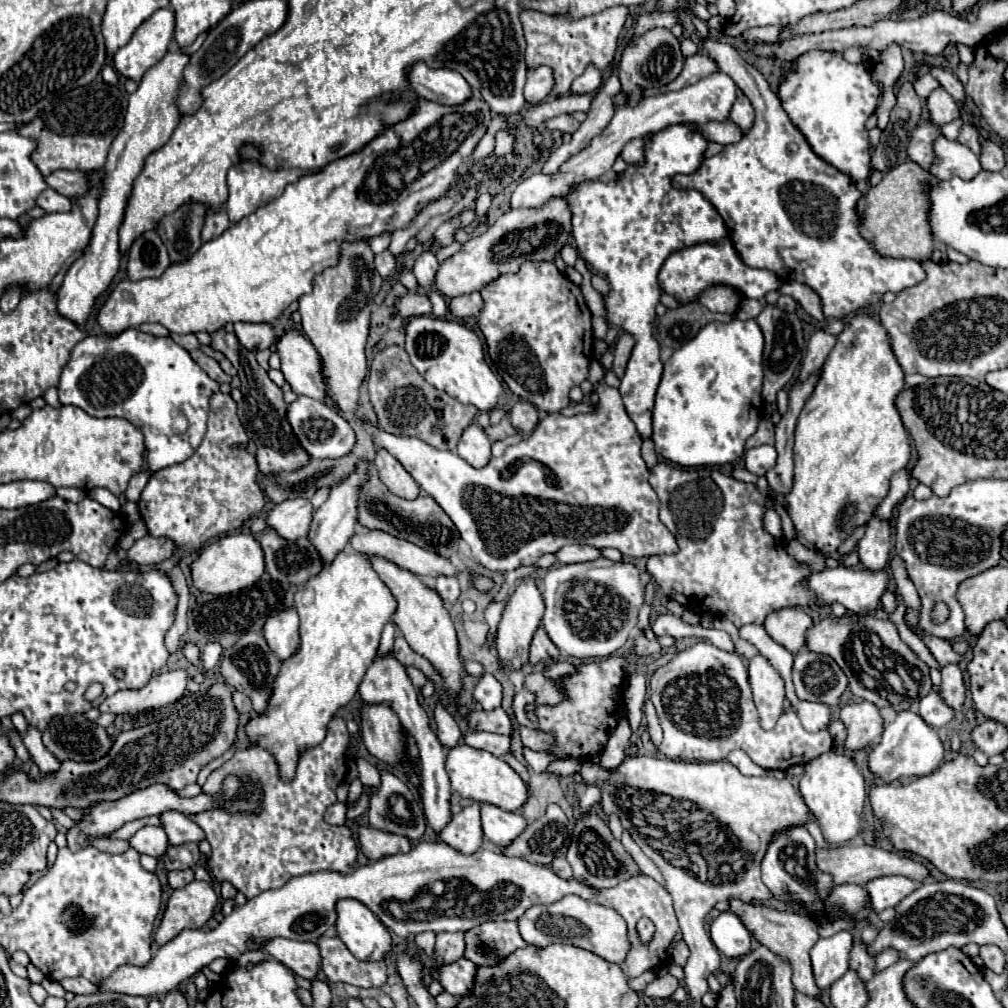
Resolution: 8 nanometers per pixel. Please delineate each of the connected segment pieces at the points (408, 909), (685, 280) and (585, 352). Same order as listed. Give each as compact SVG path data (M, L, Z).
M419 841L409 853L405 855L391 855L383 857L375 863L361 865L353 869L351 873L337 873L337 871L319 871L319 873L307 873L289 879L283 887L265 891L253 899L249 899L245 905L235 907L231 915L227 915L221 923L217 923L213 929L185 929L175 939L165 943L147 965L123 965L113 975L97 983L99 991L115 991L115 993L127 993L127 995L141 995L141 997L157 997L173 991L173 987L179 987L183 981L197 975L205 965L209 965L217 957L237 959L241 953L251 949L261 949L269 939L285 937L295 941L317 941L323 937L323 933L335 925L337 911L335 903L339 899L357 899L365 907L373 911L373 915L395 935L409 937L417 935L421 931L469 931L483 921L489 919L519 919L527 907L537 903L553 903L565 895L579 895L583 899L593 899L595 889L585 887L585 883L577 883L575 879L561 879L553 873L551 867L533 865L525 859L507 857L495 847L481 847L481 851L475 851L473 855L465 855L447 843L427 843Z
M725 235L719 243L697 243L697 245L673 251L665 259L665 263L659 271L659 285L665 293L673 295L681 303L689 303L689 301L697 299L697 295L701 291L709 289L711 285L729 285L729 287L741 291L747 299L761 301L769 291L775 291L781 287L781 279L779 279L779 275L775 275L769 269L753 269L753 267L745 265L741 261L739 253L735 251L731 239Z
M523 263L519 273L501 275L497 283L485 285L481 289L481 295L485 299L485 307L479 315L479 329L485 335L491 361L509 389L521 399L529 399L539 411L559 413L561 409L565 409L571 403L571 387L587 379L593 347L591 311L585 305L581 289L573 285L565 275L561 275L553 263Z

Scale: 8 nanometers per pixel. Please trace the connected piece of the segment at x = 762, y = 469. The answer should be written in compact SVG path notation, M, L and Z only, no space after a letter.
M761 445L745 451L745 467L757 477L765 475L775 465L775 461L777 461L777 451L771 445Z

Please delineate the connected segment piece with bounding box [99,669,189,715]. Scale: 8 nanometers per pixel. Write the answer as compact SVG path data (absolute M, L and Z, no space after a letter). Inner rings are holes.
M173 669L155 675L143 689L127 689L117 691L115 695L107 697L101 705L101 713L115 713L115 715L135 715L139 711L161 709L175 703L185 693L187 685L187 671Z

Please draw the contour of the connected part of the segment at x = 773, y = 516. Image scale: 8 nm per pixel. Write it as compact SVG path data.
M767 510L765 512L763 525L771 535L777 535L777 539L783 535L783 531L781 531L781 517L775 510Z

